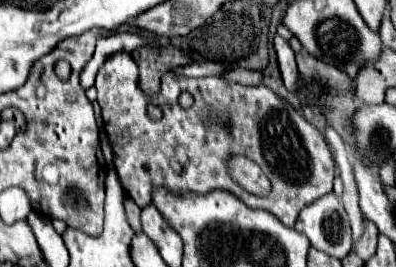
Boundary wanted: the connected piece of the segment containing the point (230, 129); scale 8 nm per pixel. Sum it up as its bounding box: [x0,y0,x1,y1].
[97,52,335,226]

